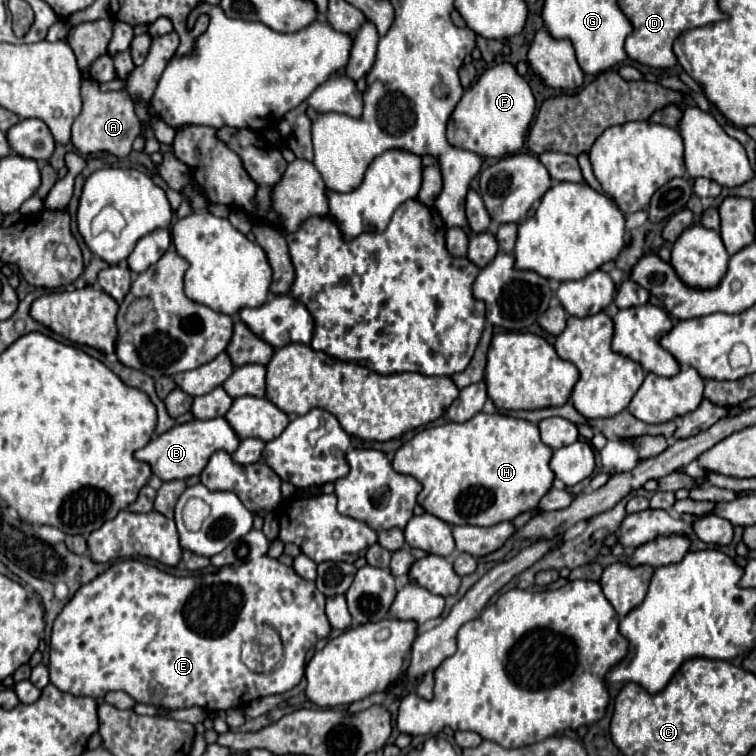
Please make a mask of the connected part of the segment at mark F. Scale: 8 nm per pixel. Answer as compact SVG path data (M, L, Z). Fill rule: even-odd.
M497 64L481 74L479 80L461 96L451 114L451 122L447 124L447 142L455 148L475 152L481 158L503 158L515 154L523 146L533 114L535 98L529 84L511 64Z

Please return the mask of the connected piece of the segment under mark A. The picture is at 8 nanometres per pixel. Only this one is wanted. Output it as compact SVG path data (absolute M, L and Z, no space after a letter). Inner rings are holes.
M85 78L81 82L83 110L73 122L71 142L81 154L93 152L111 152L115 156L127 156L131 152L133 140L141 134L141 122L135 114L133 100L127 90L119 92L101 92L99 82L93 78Z

